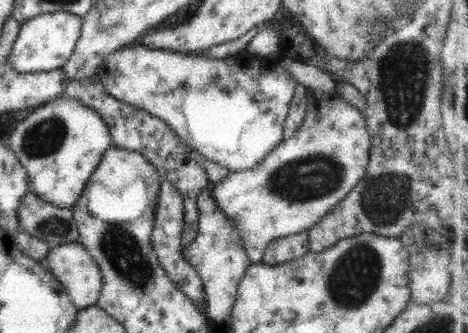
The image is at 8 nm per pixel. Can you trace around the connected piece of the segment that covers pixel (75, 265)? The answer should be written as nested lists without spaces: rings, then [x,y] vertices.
[[[81,243],[51,247],[45,259],[52,275],[65,286],[67,295],[78,310],[96,306],[101,296],[101,271]]]

